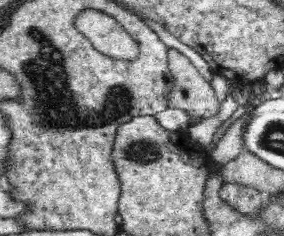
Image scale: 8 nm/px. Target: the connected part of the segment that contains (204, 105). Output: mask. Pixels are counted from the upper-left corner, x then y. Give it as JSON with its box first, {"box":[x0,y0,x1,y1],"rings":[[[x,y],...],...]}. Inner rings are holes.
{"box":[166,47,220,124],"rings":[[[166,47],[166,56],[171,74],[175,76],[175,89],[171,93],[173,98],[169,99],[169,107],[189,110],[194,115],[192,124],[217,114],[220,103],[193,61],[173,47]]]}

